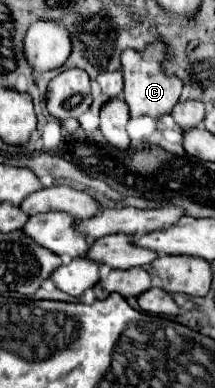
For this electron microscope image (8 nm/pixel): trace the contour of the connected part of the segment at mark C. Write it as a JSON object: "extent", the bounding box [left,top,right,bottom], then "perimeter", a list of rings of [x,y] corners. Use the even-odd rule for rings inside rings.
{"extent":[121,43,183,119],"perimeter":[[[153,43],[145,51],[125,49],[121,53],[121,65],[123,65],[123,77],[125,77],[123,99],[127,101],[127,105],[131,109],[131,117],[149,115],[153,119],[159,119],[161,115],[171,113],[171,109],[179,101],[183,81],[179,81],[179,77],[175,77],[175,75],[165,73],[165,69],[163,69],[165,61],[169,61],[165,43]]]}

